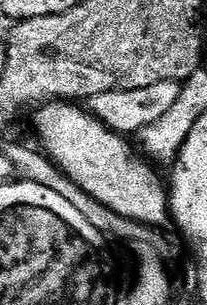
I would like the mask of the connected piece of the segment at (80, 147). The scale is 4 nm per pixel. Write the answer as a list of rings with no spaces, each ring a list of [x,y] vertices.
[[[52,101],[44,103],[35,115],[35,131],[43,142],[42,150],[69,178],[95,198],[103,206],[107,206],[115,214],[132,219],[135,222],[146,223],[156,229],[162,228],[163,222],[169,219],[169,191],[159,180],[154,166],[133,146],[130,138],[111,131],[100,119],[95,118],[90,110],[81,108],[71,101]]]

